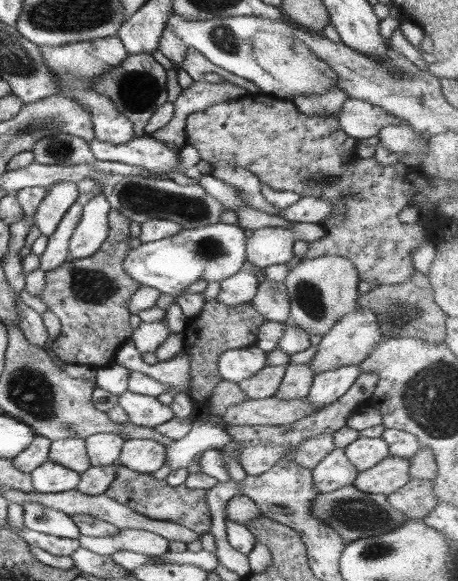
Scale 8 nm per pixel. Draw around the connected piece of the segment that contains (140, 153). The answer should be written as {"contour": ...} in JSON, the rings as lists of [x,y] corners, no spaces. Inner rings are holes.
{"contour":[[[134,136],[125,144],[111,144],[95,138],[88,143],[97,160],[142,166],[156,174],[176,170],[179,166],[178,156],[166,144],[151,136]]]}

